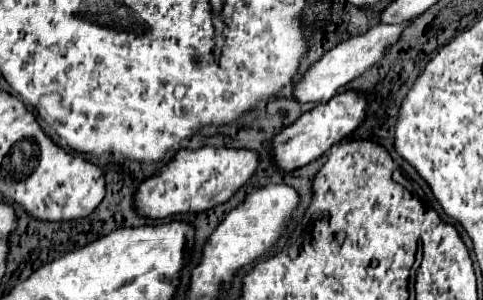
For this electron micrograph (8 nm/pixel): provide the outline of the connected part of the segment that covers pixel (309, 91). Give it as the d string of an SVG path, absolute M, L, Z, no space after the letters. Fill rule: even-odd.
M413 19L409 21L403 21L403 23L391 23L391 25L375 25L373 29L369 29L367 33L363 35L357 35L357 37L351 37L343 43L339 43L337 47L333 47L329 53L325 53L297 83L295 83L295 97L301 101L301 103L307 103L307 101L317 101L317 103L325 103L329 101L337 91L339 87L347 85L349 81L353 81L355 77L359 77L361 73L365 73L367 69L371 69L375 63L379 63L385 53L389 51L389 47L393 47L401 35L405 33L405 29L413 23Z

